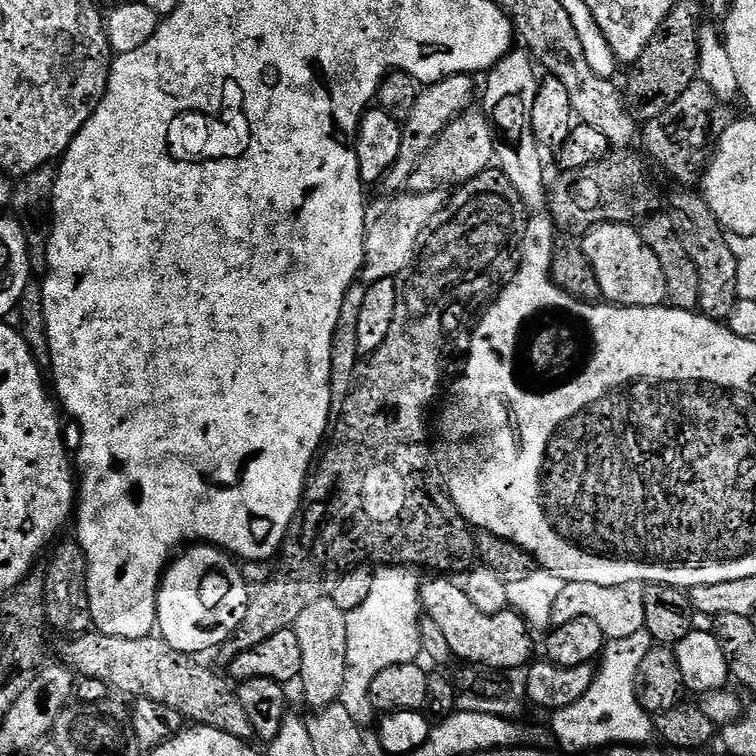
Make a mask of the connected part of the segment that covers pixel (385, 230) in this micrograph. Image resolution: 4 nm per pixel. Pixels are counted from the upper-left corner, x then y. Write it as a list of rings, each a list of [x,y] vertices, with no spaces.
[[[408,192],[395,197],[396,200],[376,221],[371,221],[364,237],[364,266],[362,276],[368,284],[379,280],[391,280],[412,267],[414,258],[420,247],[420,237],[424,235],[426,226],[442,210],[446,203],[445,193],[431,192],[418,194]]]

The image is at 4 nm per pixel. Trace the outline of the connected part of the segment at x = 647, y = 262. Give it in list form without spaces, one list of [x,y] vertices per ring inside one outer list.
[[[600,224],[583,233],[582,247],[598,278],[601,297],[622,308],[658,308],[667,301],[666,278],[662,266],[630,224]]]

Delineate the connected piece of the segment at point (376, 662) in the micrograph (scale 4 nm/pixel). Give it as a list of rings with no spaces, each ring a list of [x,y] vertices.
[[[380,566],[375,569],[374,586],[370,589],[370,598],[358,606],[358,610],[347,613],[346,618],[346,674],[342,685],[339,703],[346,708],[357,724],[367,726],[374,717],[372,698],[368,695],[370,686],[386,666],[413,663],[421,655],[420,651],[420,622],[422,605],[420,602],[421,577],[416,577],[408,566]]]

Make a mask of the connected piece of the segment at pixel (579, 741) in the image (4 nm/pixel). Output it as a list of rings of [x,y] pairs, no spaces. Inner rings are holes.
[[[643,631],[638,634],[630,634],[630,638],[613,640],[605,647],[602,659],[595,669],[593,684],[586,694],[583,694],[582,698],[578,699],[578,702],[574,702],[573,705],[551,713],[552,724],[550,723],[550,731],[557,745],[561,744],[568,752],[584,752],[587,748],[603,750],[609,746],[644,746],[651,741],[648,739],[653,739],[653,717],[640,705],[636,697],[638,666],[642,666],[642,658],[646,658],[646,654],[653,646],[654,641],[651,634]]]

